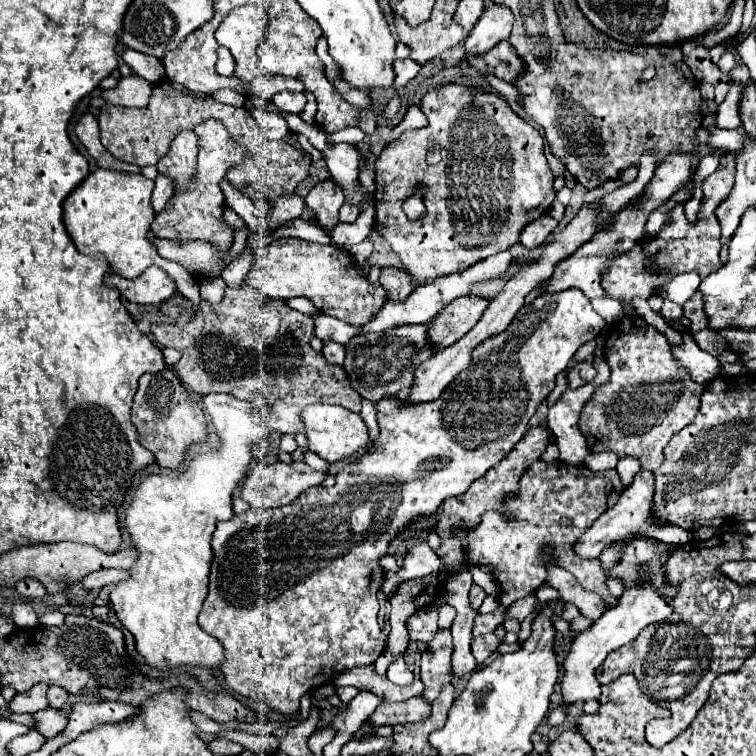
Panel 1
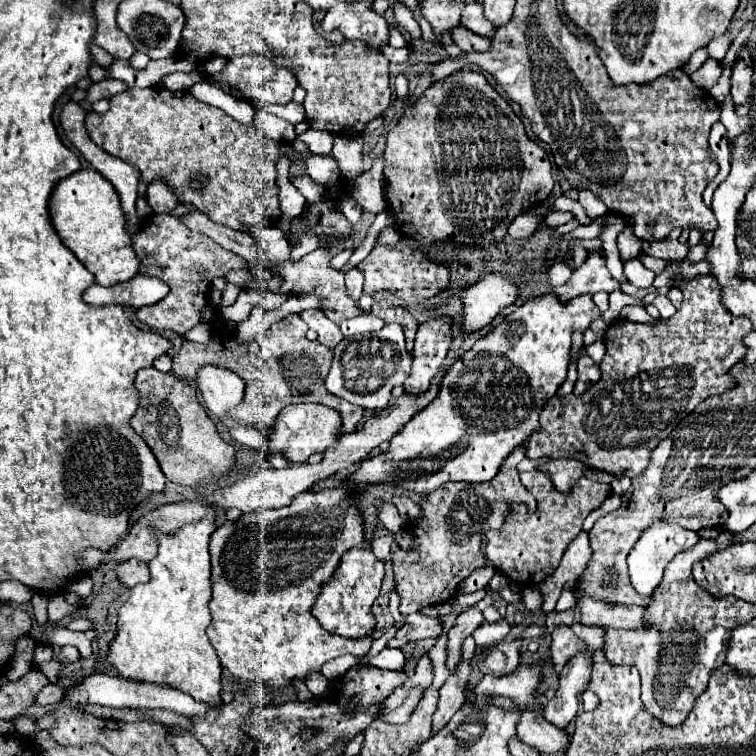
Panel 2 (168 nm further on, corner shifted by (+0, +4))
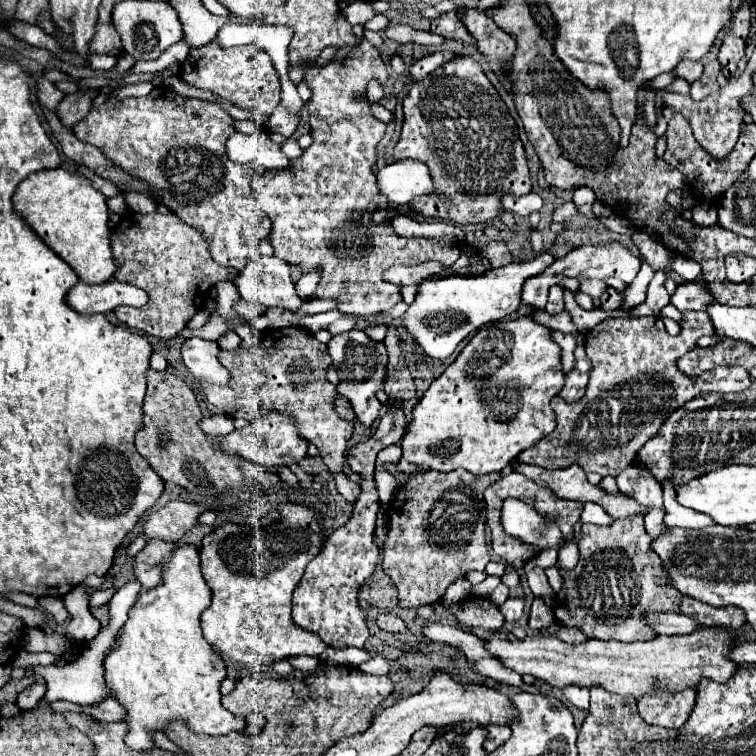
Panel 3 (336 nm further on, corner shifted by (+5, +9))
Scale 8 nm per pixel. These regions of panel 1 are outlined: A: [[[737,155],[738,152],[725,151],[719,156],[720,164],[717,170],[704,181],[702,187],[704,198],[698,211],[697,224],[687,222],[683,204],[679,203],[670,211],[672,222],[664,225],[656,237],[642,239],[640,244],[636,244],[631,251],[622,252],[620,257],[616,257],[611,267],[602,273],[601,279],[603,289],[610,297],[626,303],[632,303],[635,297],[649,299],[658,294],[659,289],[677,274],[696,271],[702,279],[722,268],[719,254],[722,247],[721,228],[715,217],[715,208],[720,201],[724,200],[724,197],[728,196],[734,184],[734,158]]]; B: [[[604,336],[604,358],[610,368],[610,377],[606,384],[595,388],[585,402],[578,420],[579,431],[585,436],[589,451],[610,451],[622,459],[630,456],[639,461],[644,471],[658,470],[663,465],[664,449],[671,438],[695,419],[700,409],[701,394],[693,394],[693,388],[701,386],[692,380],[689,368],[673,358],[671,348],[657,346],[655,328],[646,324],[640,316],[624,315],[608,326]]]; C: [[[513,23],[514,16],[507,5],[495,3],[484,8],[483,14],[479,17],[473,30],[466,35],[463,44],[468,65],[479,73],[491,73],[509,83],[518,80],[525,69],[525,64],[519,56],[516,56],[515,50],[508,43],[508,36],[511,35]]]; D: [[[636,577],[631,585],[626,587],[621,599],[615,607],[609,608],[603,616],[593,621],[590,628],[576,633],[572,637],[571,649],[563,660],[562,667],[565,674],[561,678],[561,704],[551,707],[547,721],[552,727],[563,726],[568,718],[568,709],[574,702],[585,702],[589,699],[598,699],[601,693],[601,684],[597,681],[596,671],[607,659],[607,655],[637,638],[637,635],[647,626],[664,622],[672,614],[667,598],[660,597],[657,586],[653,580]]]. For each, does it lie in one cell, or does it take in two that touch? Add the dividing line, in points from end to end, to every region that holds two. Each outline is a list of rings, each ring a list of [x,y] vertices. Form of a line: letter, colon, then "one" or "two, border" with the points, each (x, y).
A: one
B: one
C: two, border (507, 41), (502, 40), (486, 51), (470, 52), (467, 54)
D: one

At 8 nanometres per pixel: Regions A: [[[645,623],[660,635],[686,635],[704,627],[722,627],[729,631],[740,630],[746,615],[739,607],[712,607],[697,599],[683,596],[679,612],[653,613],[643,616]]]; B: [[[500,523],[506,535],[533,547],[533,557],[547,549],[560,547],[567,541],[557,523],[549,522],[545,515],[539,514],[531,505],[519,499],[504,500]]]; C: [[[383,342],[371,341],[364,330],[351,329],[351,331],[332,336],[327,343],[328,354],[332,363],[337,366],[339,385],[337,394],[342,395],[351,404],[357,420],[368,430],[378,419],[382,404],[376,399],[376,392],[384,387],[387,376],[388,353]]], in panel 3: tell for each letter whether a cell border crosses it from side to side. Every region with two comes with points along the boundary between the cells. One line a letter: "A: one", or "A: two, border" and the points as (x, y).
A: two, border (679, 612), (693, 618), (701, 627)
B: one
C: one

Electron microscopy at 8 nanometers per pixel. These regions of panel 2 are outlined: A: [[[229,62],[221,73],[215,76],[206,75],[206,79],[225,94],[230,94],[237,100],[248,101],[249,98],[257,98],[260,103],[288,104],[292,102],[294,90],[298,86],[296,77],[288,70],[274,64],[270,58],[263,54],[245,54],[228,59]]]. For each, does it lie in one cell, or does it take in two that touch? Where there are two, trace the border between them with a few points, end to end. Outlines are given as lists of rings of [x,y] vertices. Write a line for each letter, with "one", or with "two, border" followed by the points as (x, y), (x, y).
A: one

